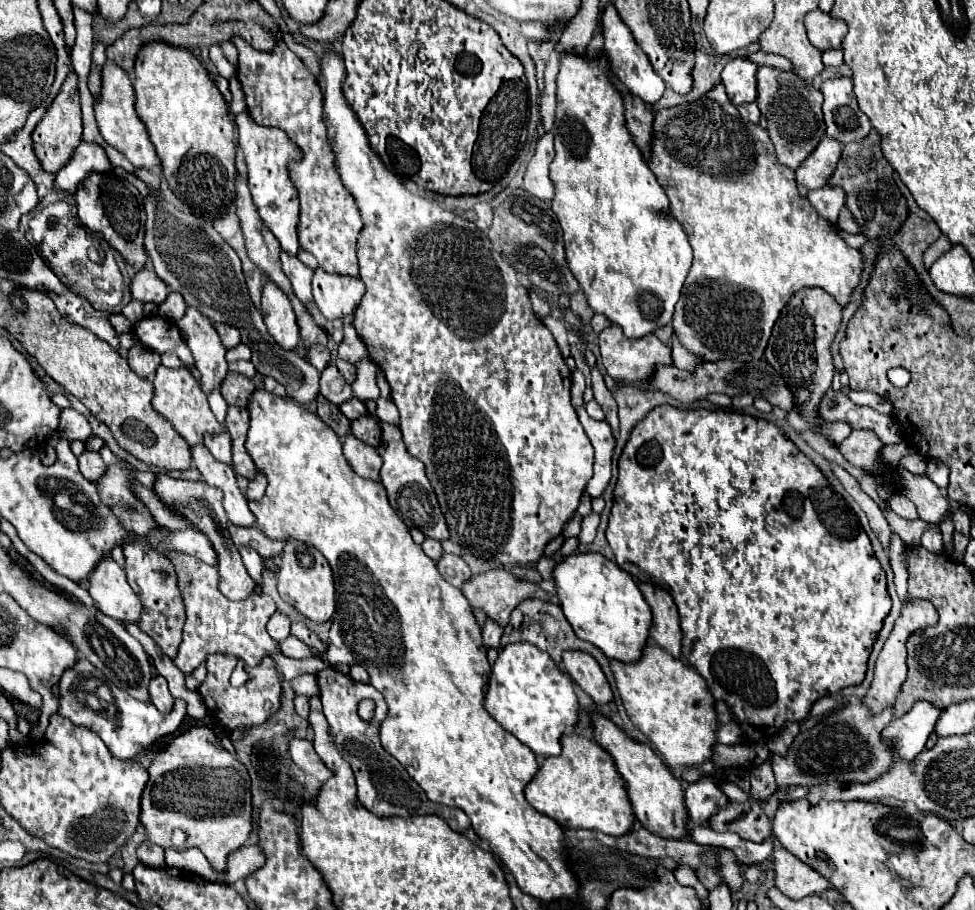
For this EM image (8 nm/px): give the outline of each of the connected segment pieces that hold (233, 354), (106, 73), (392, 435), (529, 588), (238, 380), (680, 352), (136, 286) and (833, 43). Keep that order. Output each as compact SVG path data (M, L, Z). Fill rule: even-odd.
M238 344L234 348L230 348L226 352L226 360L234 362L234 360L250 360L250 348L246 344Z
M112 60L104 62L104 66L100 68L100 76L102 76L102 86L100 86L100 96L94 96L94 112L102 138L106 140L106 144L122 152L134 166L146 166L146 168L158 166L160 160L154 152L154 146L148 140L148 132L142 120L134 110L134 88L130 78L126 76L126 72L122 72L122 68L118 68L118 64L112 64Z
M378 420L378 424L382 428L382 444L378 446L378 452L384 460L384 466L380 470L380 478L382 478L382 486L388 492L390 506L404 520L404 524L408 528L418 528L420 532L424 532L428 538L434 538L434 540L446 540L450 534L448 534L444 516L440 512L436 494L434 494L426 474L424 474L424 464L408 454L398 426L382 424L380 420Z
M502 568L498 570L490 570L490 572L484 572L484 574L478 574L478 576L472 576L466 584L462 584L460 588L464 592L464 596L468 598L470 606L472 608L478 608L482 610L488 618L492 618L498 626L506 626L508 624L508 618L510 618L510 612L526 598L542 598L542 600L548 600L548 594L538 586L538 584L532 584L528 580L520 580L516 578L512 572L506 572Z
M228 372L226 380L222 382L222 388L220 388L224 400L230 404L230 406L238 406L238 408L246 408L246 402L250 398L250 394L254 392L254 382L242 374L236 374L236 372Z
M672 338L672 360L678 368L684 368L684 370L694 370L694 366L700 362L698 356L692 356L688 350L684 350L676 338Z
M142 268L134 274L132 284L130 284L130 294L132 294L132 300L154 302L154 304L164 302L168 296L166 284L158 280L158 276L148 268Z
M822 10L808 12L804 24L806 24L808 40L820 50L840 48L844 36L846 36L846 22L834 20L834 16L830 16L828 12L822 12Z

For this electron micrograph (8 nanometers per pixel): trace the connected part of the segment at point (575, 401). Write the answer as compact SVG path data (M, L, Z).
M574 372L572 374L572 406L574 408L580 408L582 406L582 394L586 390L586 382L584 382L584 376L582 372Z

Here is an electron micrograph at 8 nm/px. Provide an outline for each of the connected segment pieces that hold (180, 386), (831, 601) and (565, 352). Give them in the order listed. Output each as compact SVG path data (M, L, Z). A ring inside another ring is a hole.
M158 366L156 370L156 376L154 376L154 398L152 398L152 408L162 414L172 426L174 430L188 442L190 448L194 448L196 444L202 444L202 436L206 432L212 432L212 434L220 434L224 432L226 428L214 418L210 406L208 406L208 400L204 396L204 392L200 390L200 384L198 380L190 374L190 370L186 366L180 366L176 370L170 370L170 368L164 368L164 366Z
M668 404L650 410L648 416L634 426L618 460L618 482L614 488L614 506L606 528L606 540L620 568L640 582L654 580L666 584L680 612L684 634L682 656L706 680L714 700L724 700L730 706L734 722L742 730L742 740L748 744L772 738L786 722L802 722L818 698L834 696L836 692L848 686L858 686L864 680L872 644L892 606L886 592L886 574L880 568L870 538L852 508L832 490L818 466L782 436L774 422L726 410L678 410Z
M546 316L546 318L542 318L542 324L552 332L552 336L556 340L562 356L568 358L570 356L570 344L568 344L568 330L566 330L564 322L558 320L558 318L554 318L554 316Z

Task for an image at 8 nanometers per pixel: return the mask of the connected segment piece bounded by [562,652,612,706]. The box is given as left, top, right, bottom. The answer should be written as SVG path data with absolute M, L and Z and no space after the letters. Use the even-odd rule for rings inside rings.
M564 652L562 662L568 676L598 704L604 706L612 700L612 690L602 674L598 662L586 652Z

